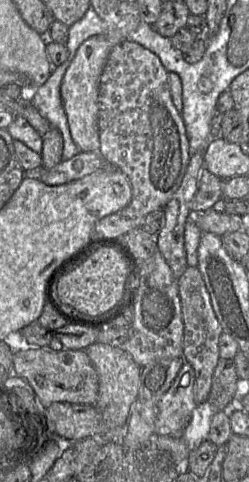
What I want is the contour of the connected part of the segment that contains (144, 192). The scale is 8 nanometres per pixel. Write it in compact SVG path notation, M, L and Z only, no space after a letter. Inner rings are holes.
M124 40L112 47L99 85L99 153L127 176L132 198L126 207L96 223L96 235L124 237L129 231L140 228L150 213L164 208L182 183L192 154L182 115L171 98L168 73L159 57L137 42Z

